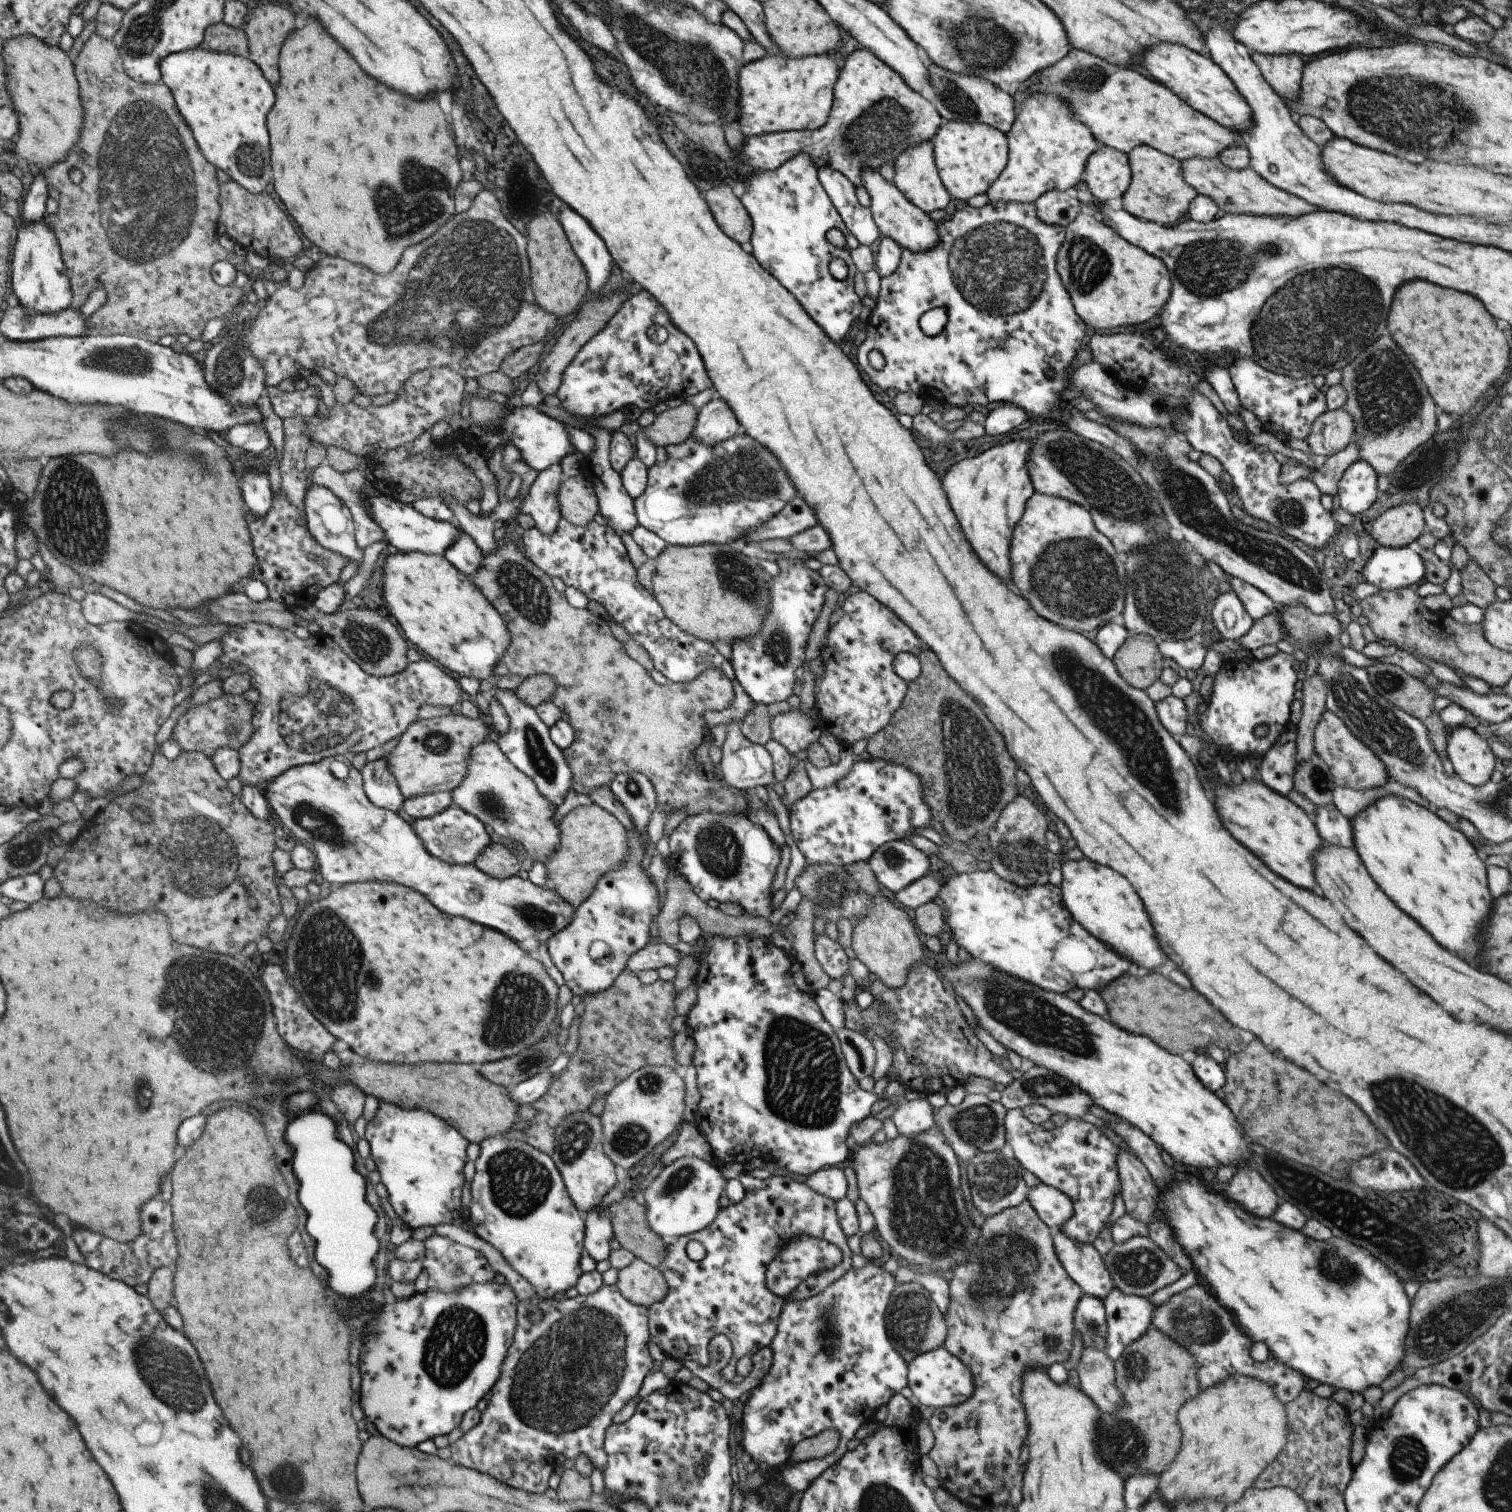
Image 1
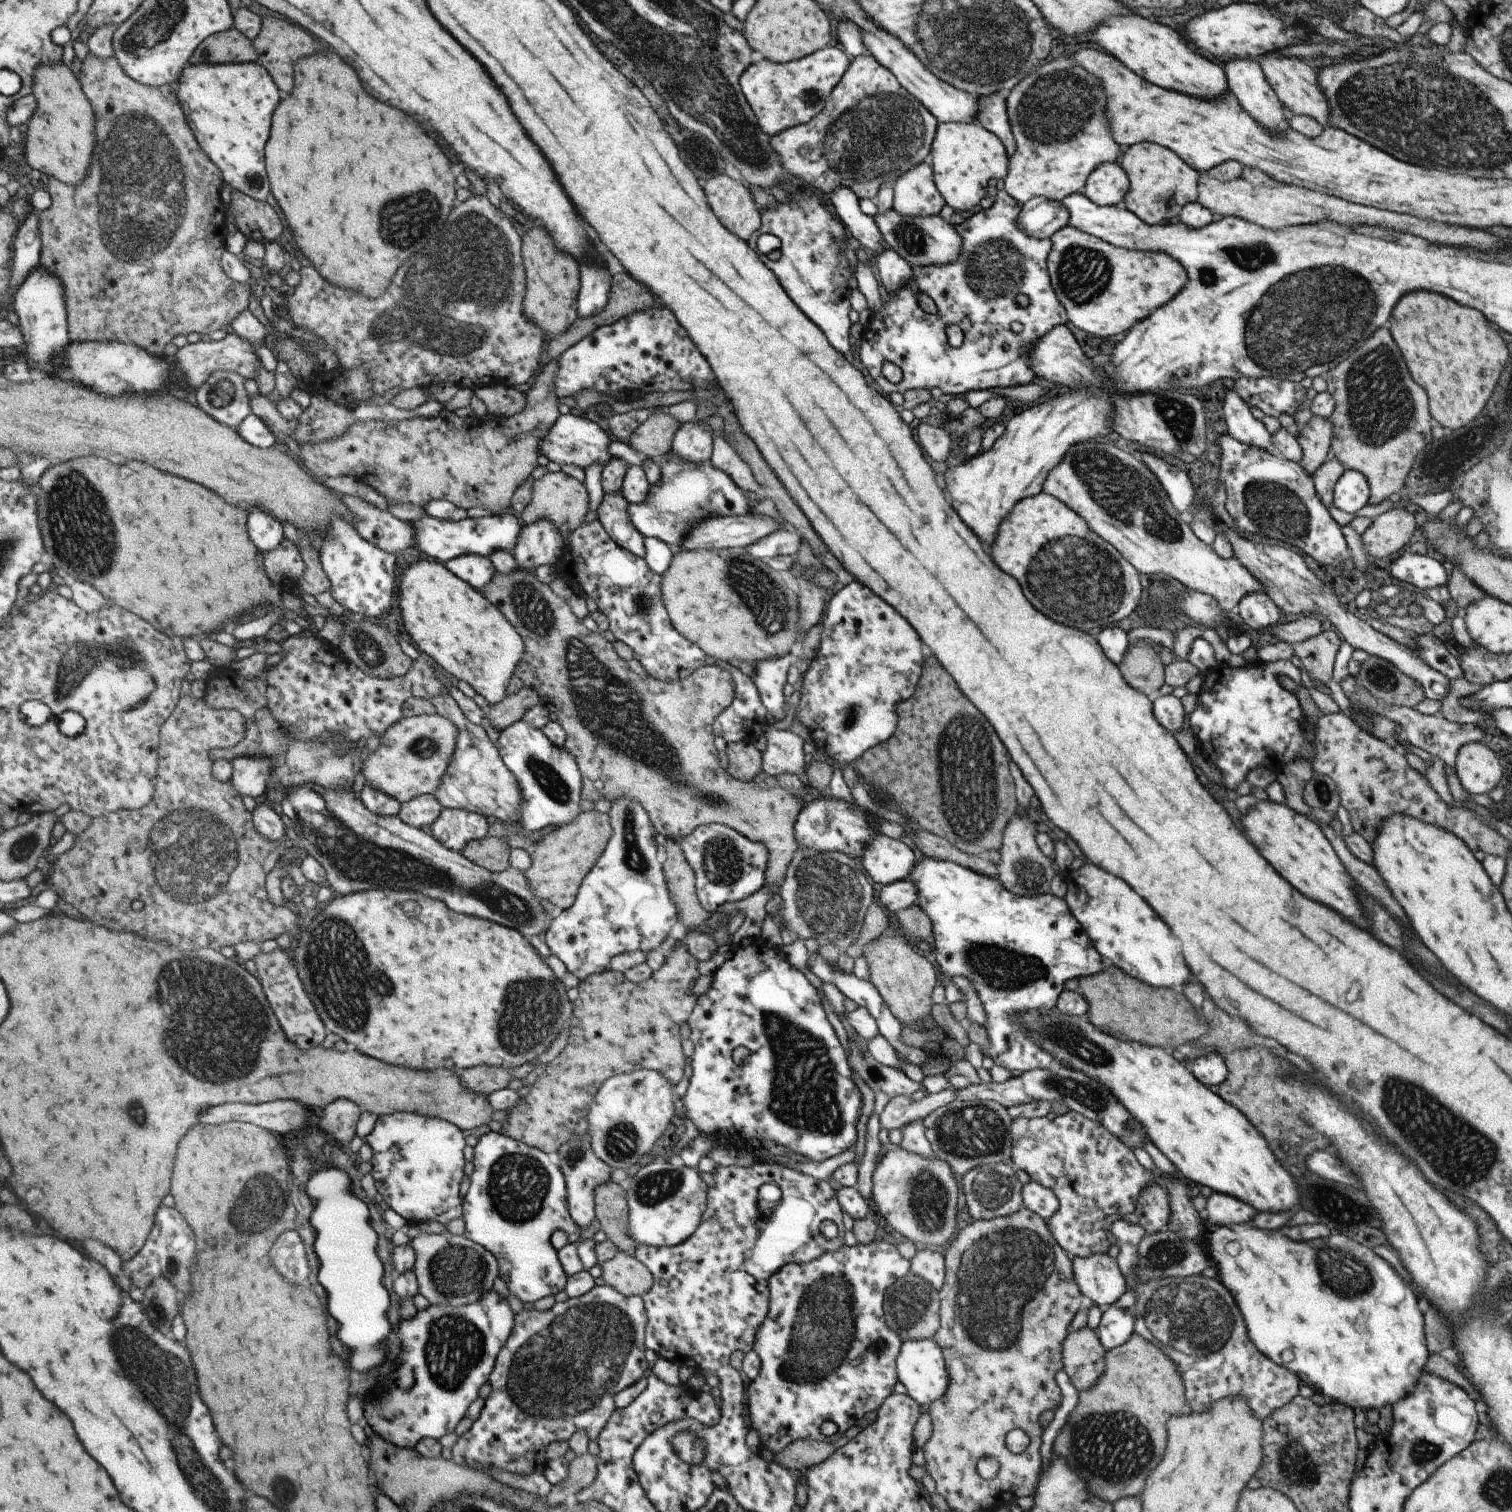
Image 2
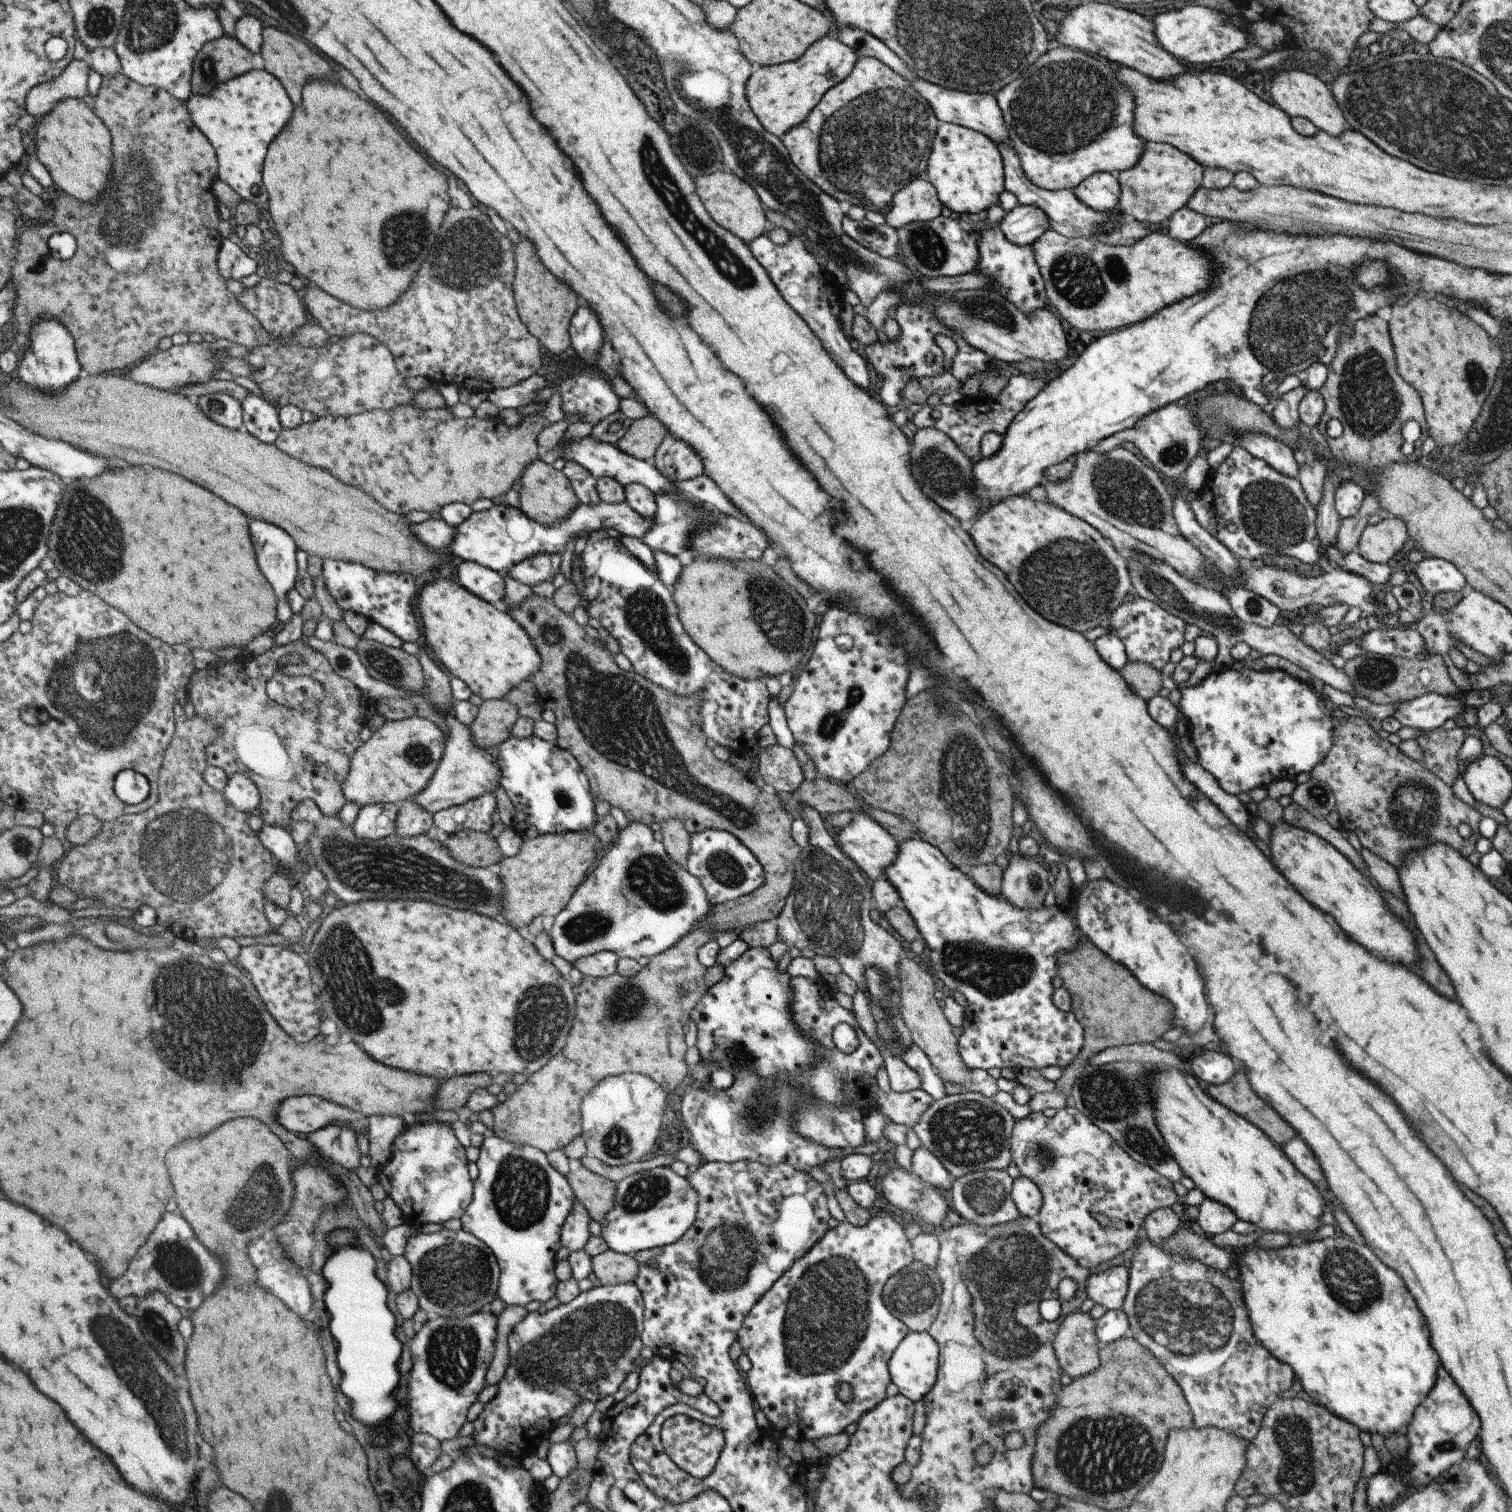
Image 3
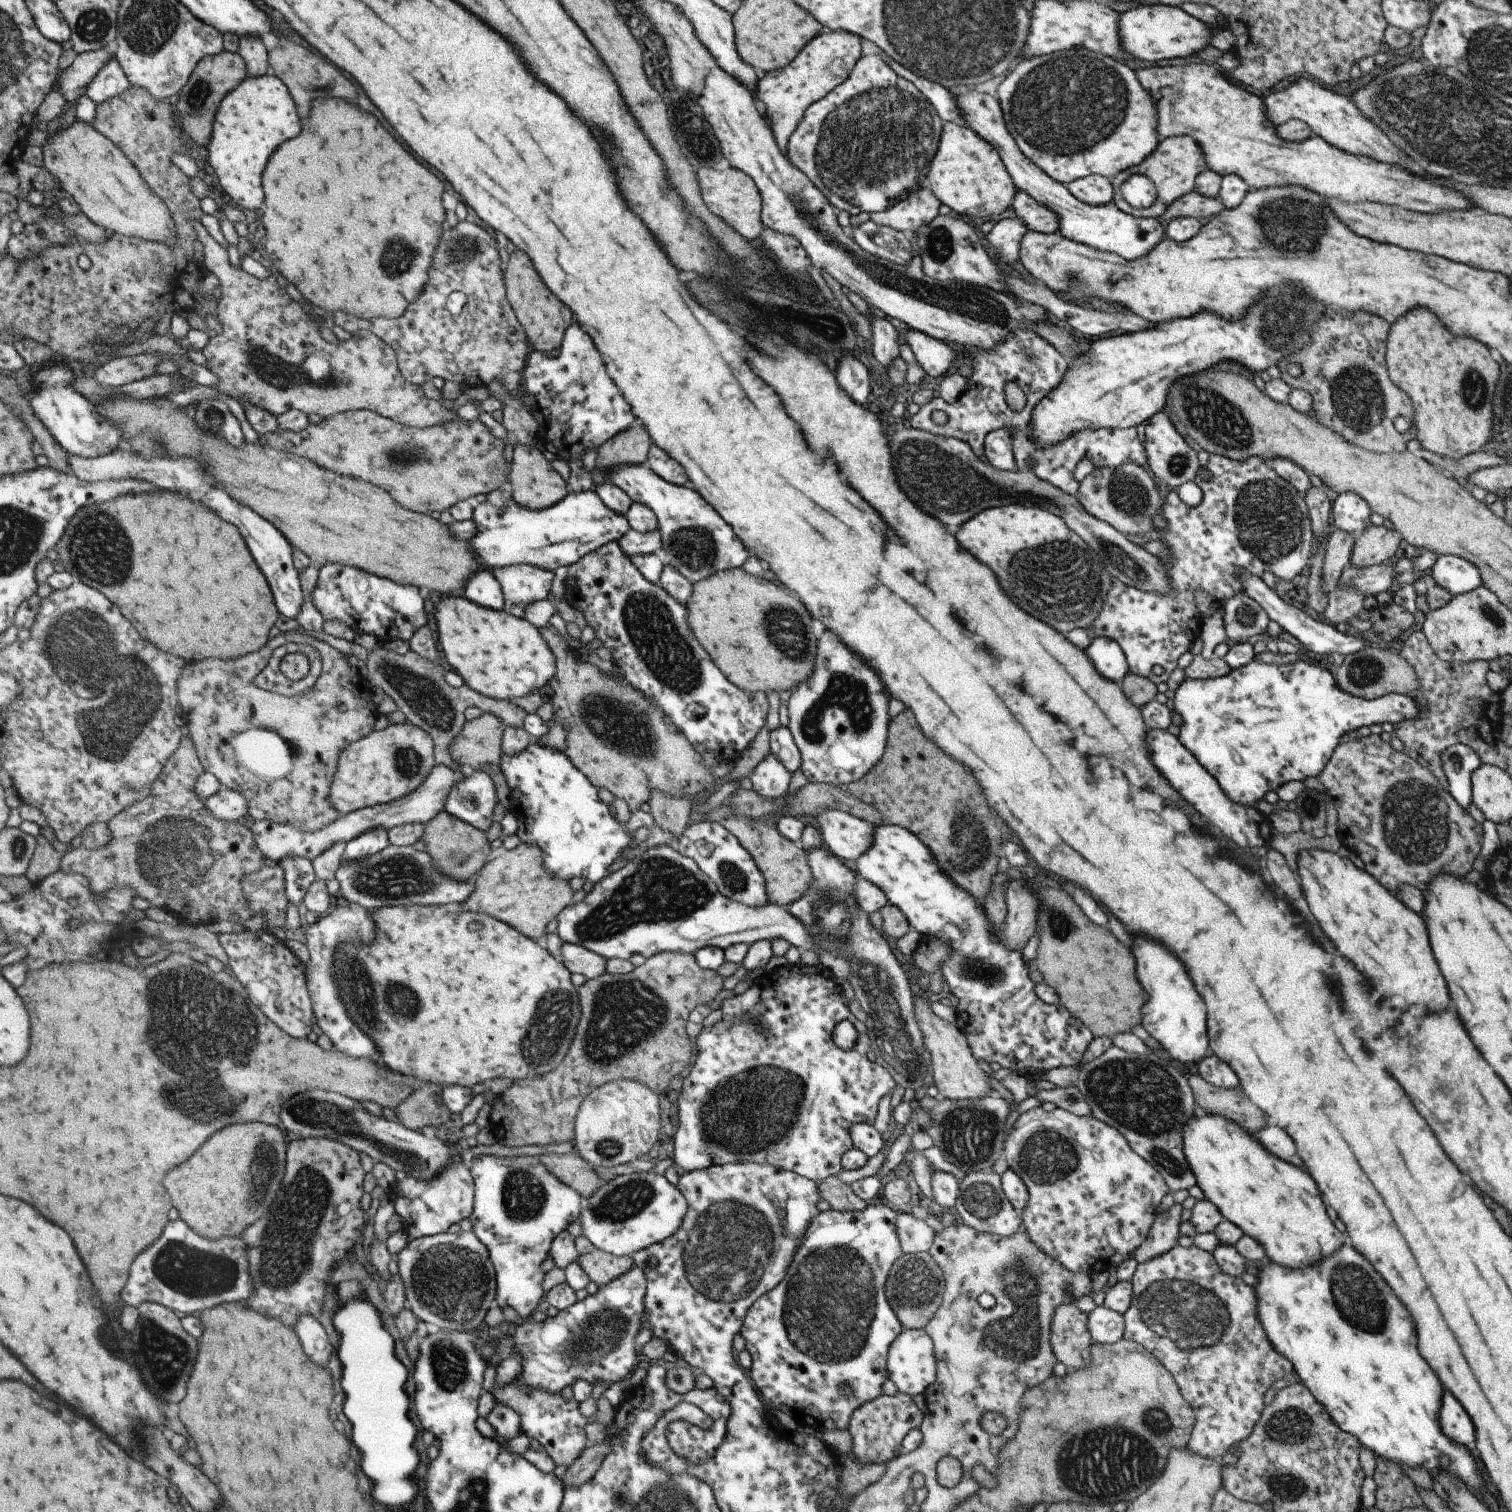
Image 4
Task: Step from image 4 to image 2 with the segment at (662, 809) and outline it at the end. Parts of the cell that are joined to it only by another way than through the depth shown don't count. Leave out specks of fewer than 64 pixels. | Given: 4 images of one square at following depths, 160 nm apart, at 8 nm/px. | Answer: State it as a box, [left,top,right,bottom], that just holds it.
[662,838,710,929]

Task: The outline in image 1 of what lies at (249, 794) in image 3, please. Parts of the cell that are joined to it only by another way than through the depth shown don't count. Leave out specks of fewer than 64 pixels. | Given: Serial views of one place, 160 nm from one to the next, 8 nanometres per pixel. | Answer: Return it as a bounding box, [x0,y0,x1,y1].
[217,621,462,784]

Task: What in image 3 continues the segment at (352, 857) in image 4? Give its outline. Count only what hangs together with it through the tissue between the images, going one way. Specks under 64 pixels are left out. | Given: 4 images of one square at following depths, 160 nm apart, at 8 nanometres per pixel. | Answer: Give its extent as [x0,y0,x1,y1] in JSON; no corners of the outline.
[354,803,400,840]

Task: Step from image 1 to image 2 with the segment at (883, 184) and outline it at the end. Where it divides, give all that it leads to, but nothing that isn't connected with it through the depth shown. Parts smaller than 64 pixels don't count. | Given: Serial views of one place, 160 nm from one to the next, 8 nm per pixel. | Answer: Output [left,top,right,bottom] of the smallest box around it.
[871,208,961,267]

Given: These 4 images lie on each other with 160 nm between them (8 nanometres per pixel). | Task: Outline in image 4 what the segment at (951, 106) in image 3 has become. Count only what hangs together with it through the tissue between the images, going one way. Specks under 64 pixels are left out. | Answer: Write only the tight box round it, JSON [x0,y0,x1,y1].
[955,90,1165,259]

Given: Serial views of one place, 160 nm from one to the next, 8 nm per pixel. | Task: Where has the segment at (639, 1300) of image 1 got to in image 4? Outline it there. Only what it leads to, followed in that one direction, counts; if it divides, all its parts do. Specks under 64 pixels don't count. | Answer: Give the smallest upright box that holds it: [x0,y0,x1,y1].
[576,1249,632,1286]

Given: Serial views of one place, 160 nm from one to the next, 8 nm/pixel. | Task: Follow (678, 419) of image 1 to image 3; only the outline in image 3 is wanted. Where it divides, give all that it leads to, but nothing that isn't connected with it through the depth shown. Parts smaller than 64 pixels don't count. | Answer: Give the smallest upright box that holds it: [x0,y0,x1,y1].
[616,415,668,461]

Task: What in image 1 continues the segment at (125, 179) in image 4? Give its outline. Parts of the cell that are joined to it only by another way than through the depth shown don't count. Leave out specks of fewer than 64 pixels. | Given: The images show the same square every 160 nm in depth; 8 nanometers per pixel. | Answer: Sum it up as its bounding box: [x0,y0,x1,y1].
[2,35,85,168]

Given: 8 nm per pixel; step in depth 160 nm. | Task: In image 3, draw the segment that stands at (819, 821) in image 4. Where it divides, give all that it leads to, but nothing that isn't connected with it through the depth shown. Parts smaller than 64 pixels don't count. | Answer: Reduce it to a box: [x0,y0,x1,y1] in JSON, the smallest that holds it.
[835,808,898,881]

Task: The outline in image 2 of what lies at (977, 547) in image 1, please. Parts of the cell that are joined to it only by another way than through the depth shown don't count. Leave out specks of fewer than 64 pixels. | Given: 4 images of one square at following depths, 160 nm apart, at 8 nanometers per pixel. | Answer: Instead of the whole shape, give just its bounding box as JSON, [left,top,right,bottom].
[943,389,1112,544]

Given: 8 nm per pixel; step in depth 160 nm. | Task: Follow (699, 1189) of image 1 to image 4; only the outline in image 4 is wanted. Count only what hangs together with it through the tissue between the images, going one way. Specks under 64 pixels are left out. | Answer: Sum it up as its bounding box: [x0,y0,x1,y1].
[577,1172,687,1256]

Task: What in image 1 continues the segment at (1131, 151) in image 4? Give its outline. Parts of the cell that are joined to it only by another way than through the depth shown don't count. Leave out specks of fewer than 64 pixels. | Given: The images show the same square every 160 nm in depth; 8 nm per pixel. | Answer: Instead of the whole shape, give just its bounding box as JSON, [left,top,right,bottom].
[984,91,1098,203]

